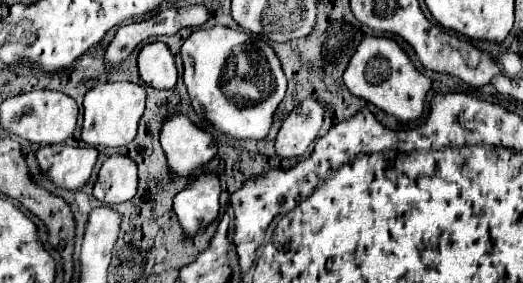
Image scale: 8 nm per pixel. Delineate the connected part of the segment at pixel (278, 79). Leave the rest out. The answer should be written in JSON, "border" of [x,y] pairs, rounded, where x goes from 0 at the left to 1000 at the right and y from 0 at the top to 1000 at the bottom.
{"border":[[[432,88],[375,102],[344,173],[352,216],[352,293],[371,385],[390,385],[390,413],[409,442],[409,456],[432,470],[436,484],[497,498],[512,477],[520,406],[532,364],[543,350],[547,265],[524,173],[509,159],[497,173],[501,201],[509,208],[501,265],[486,279],[455,272],[451,244],[436,237],[436,208],[444,194],[444,173],[467,152],[486,152],[482,124],[467,102],[444,102]]]}

